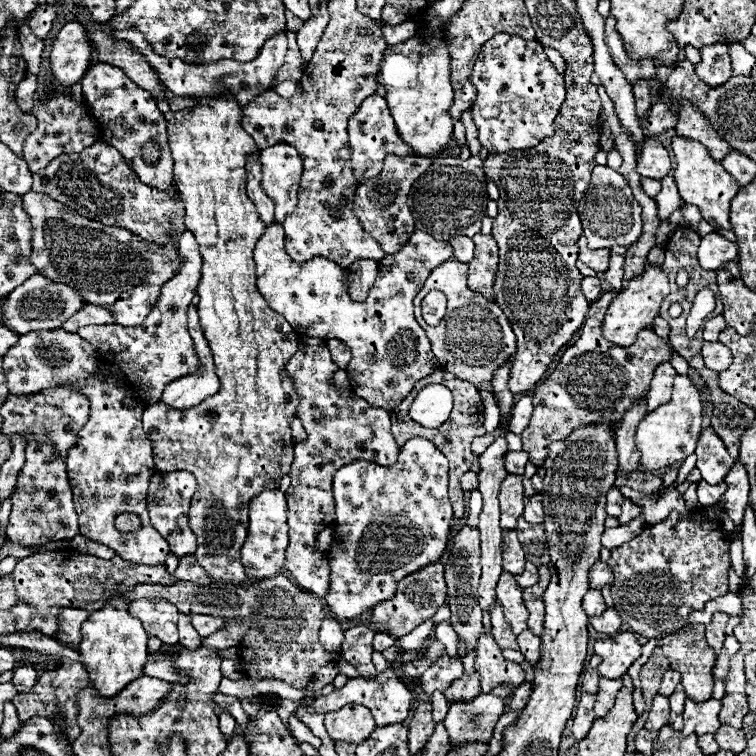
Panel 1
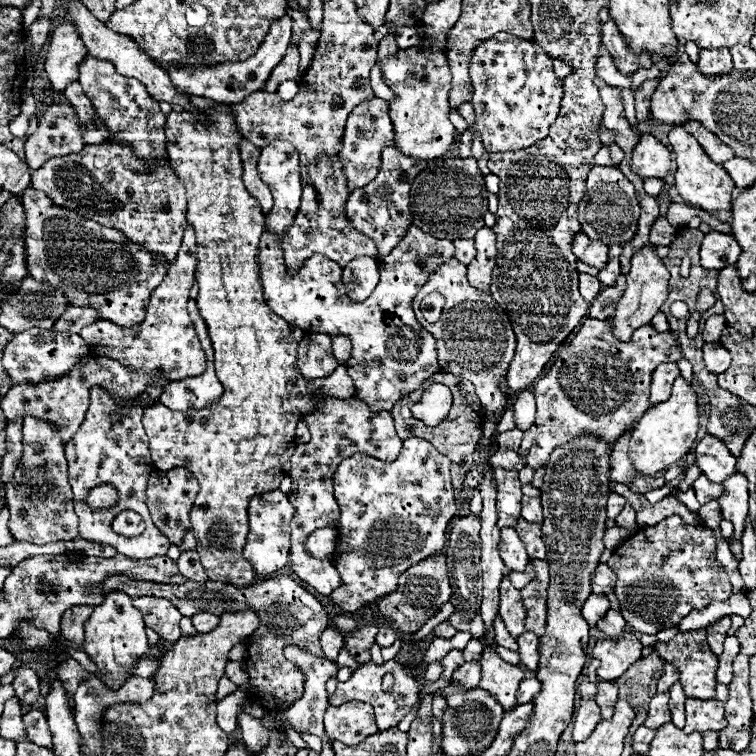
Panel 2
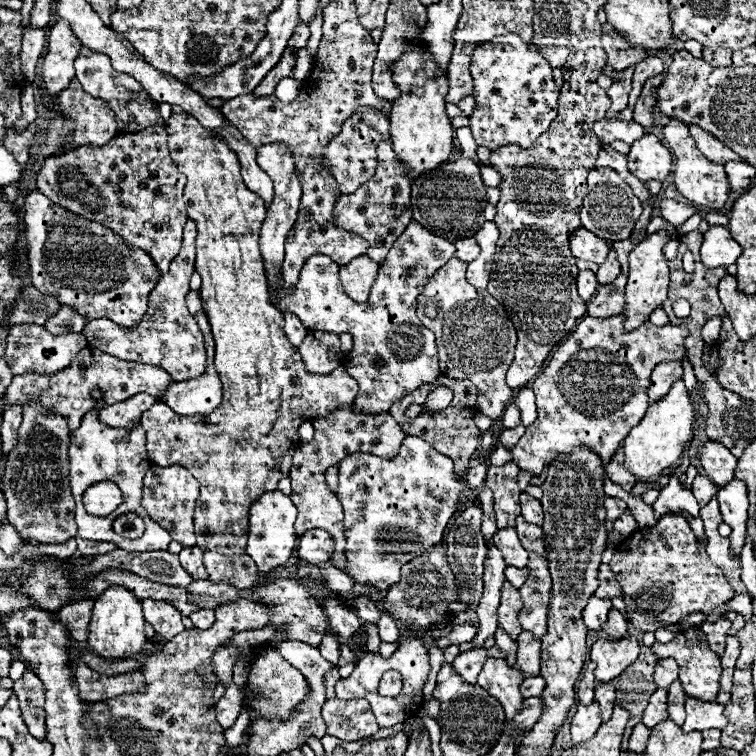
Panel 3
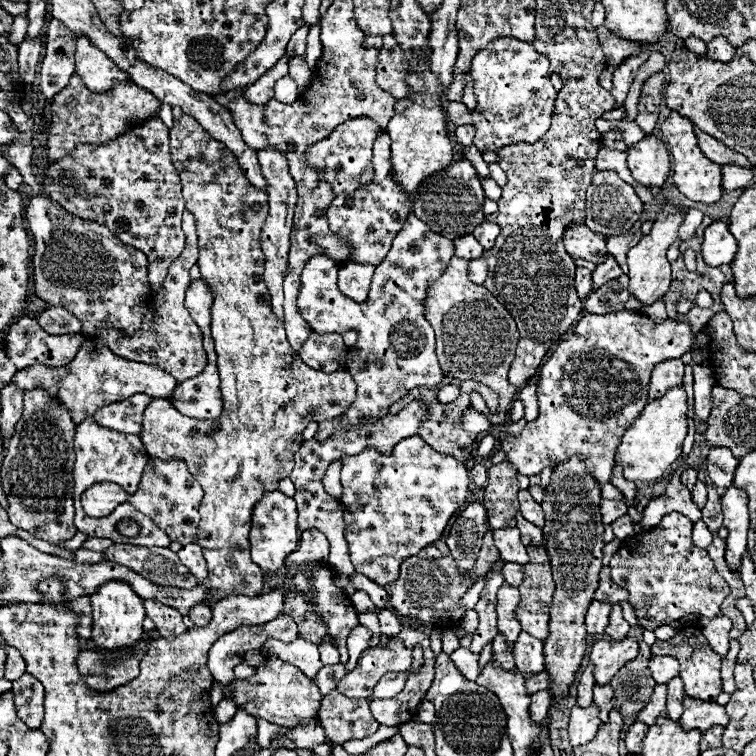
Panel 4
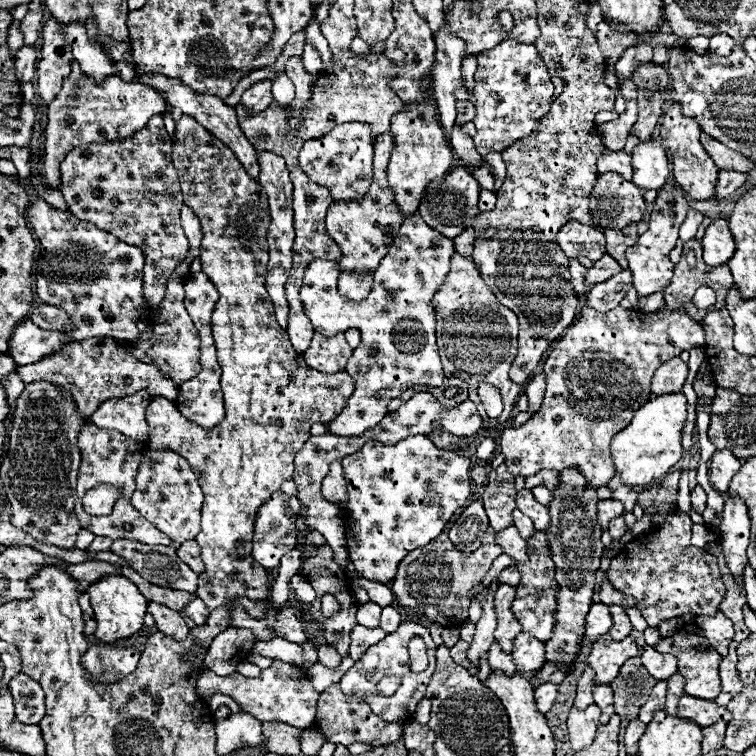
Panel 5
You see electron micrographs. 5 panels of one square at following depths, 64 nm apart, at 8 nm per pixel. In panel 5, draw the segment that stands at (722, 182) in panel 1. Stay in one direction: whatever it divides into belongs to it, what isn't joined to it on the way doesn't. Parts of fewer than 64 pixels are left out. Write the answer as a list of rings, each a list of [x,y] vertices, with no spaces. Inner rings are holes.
[[[672,104],[670,110],[664,116],[664,122],[660,126],[660,138],[662,144],[666,148],[666,152],[672,158],[672,172],[674,172],[674,180],[676,184],[686,192],[686,196],[690,196],[692,200],[712,200],[714,192],[716,192],[716,176],[718,176],[718,168],[712,162],[712,158],[704,152],[698,136],[700,136],[700,126],[696,124],[696,120],[682,116],[680,112],[680,104]]]

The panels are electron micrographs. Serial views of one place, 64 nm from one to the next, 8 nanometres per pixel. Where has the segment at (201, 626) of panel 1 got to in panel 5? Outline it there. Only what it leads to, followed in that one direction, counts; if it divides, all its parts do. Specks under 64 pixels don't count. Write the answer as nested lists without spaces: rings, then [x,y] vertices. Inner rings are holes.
[[[194,598],[188,606],[186,606],[186,610],[184,610],[184,614],[188,616],[188,618],[192,618],[198,626],[202,626],[206,620],[208,620],[208,608],[204,606],[204,602],[200,600],[200,598]]]

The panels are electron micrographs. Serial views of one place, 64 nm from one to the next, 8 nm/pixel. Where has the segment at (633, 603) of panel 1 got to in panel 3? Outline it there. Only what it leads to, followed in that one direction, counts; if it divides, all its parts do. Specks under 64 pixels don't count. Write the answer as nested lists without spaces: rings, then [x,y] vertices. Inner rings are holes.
[[[676,514],[662,516],[660,522],[652,528],[638,528],[638,532],[634,532],[616,546],[616,552],[610,560],[610,568],[616,574],[616,580],[620,582],[626,614],[634,628],[642,632],[656,632],[658,628],[678,624],[684,616],[692,612],[710,612],[712,608],[728,602],[734,596],[732,586],[724,578],[722,570],[710,562],[704,548],[706,548],[706,540],[704,542],[696,540],[688,522]]]

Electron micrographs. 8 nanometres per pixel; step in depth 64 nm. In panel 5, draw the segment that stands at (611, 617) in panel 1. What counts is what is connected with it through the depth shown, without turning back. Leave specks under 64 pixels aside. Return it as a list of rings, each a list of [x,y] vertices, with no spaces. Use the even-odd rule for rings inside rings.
[[[612,604],[610,606],[610,612],[612,612],[614,626],[612,626],[612,630],[608,634],[612,636],[612,640],[624,640],[632,632],[632,624],[630,624],[630,620],[626,616],[626,610],[622,606]]]

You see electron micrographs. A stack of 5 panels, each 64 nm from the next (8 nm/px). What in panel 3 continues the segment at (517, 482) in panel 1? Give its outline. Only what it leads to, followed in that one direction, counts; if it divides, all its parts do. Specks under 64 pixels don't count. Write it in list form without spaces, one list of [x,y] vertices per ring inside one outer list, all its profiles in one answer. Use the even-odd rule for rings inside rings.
[[[508,462],[504,466],[490,466],[486,476],[486,486],[494,492],[494,512],[496,526],[510,528],[516,526],[516,516],[520,516],[520,488],[516,482],[518,466]]]

